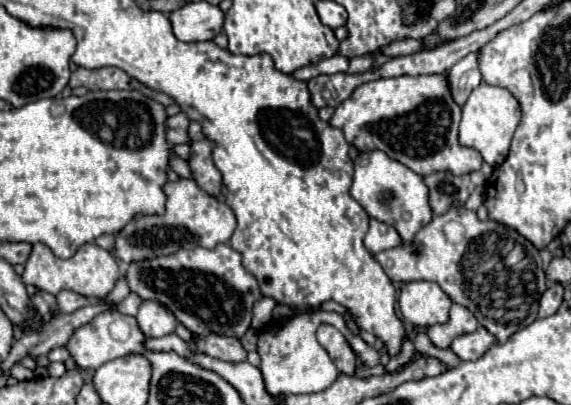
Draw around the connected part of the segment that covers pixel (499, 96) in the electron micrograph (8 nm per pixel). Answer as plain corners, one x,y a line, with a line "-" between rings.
480,82
480,86
472,90
468,102
462,108
460,144
476,148
490,166
498,166
500,162
504,162
509,152
511,139
518,124
520,124
520,104
514,98
514,94
506,88

